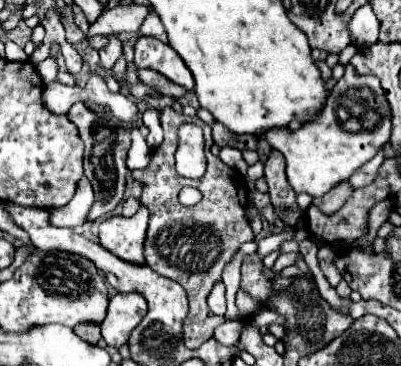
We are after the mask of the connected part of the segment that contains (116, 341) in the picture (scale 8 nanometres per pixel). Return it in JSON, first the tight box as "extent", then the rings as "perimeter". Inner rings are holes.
{"extent":[102,292,146,348],"perimeter":[[[118,292],[110,298],[106,320],[102,322],[102,338],[108,346],[120,348],[128,342],[130,332],[142,322],[146,316],[146,300],[144,296],[130,292]]]}

